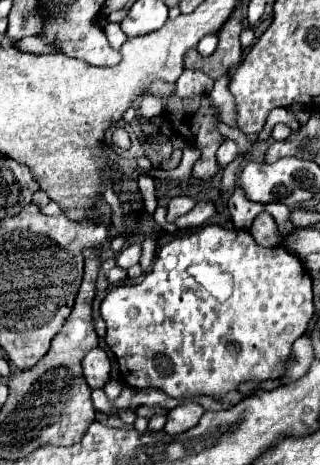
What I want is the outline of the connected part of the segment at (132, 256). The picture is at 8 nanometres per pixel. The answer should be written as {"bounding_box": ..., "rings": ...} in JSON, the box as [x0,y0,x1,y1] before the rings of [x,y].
{"bounding_box":[115,245,141,269],"rings":[[[129,245],[127,249],[121,251],[121,255],[115,259],[115,263],[121,269],[129,269],[139,263],[139,257],[141,257],[141,245]]]}

